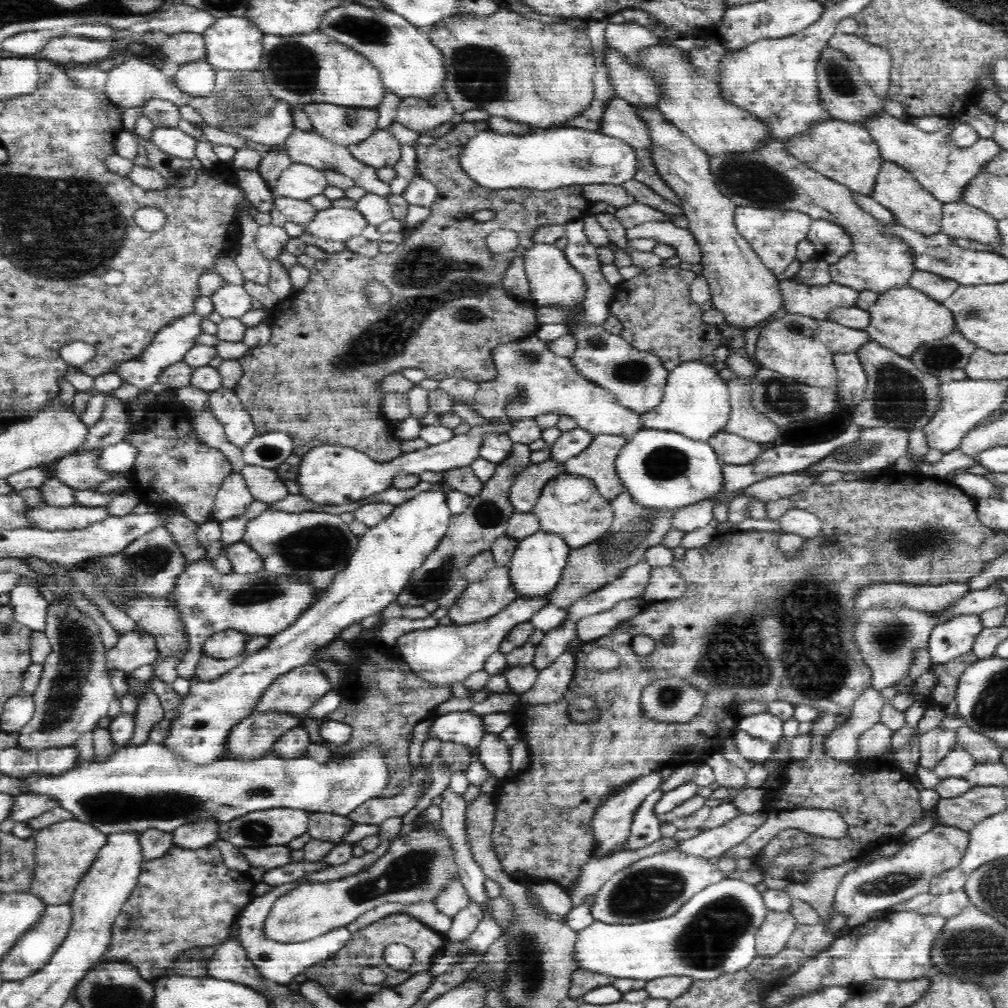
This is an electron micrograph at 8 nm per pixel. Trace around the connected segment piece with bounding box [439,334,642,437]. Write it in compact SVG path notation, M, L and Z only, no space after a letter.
M534 334L512 343L499 344L493 351L492 360L497 368L496 379L472 384L466 379L446 377L439 380L439 388L488 421L518 421L556 413L560 417L571 417L578 427L593 435L615 434L630 437L641 429L640 413L619 404L610 391L591 384L578 373L569 358L552 353L546 343Z

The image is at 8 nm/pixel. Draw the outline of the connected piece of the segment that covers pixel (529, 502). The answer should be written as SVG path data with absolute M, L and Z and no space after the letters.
M553 459L528 465L518 474L509 492L513 512L531 512L544 485L564 472L564 463L554 462Z

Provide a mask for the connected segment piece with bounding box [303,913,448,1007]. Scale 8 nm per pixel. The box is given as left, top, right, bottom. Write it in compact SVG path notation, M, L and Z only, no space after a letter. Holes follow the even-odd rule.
M396 913L386 916L378 922L373 922L370 926L366 926L358 932L352 933L352 936L346 946L343 946L332 956L318 962L314 966L307 968L303 974L309 980L314 980L321 984L326 992L334 998L336 1002L340 1002L342 1006L354 1007L364 996L368 994L376 994L386 987L393 987L397 984L406 982L408 978L412 978L418 972L424 972L432 964L433 958L440 953L448 944L448 940L444 933L431 929L416 917L406 913ZM389 944L403 944L412 949L414 953L414 962L410 964L406 971L396 971L384 960L384 950ZM366 966L376 966L385 974L385 978L378 986L370 986L362 981L360 974Z

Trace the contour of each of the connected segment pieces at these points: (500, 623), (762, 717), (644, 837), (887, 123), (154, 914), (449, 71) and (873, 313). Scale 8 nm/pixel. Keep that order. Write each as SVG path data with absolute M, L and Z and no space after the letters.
M553 592L542 596L542 598L518 597L506 608L503 608L482 622L470 624L452 624L449 626L438 625L432 628L413 630L404 633L395 642L396 653L414 674L420 674L422 679L432 686L452 686L458 682L464 682L472 672L478 672L484 668L487 658L499 650L503 638L517 624L530 621L543 606L549 604L549 596Z
M770 711L760 712L742 717L738 721L738 728L762 740L768 740L773 745L783 736L783 720L774 716Z
M657 789L648 794L648 797L642 802L642 809L637 815L637 820L632 824L630 836L625 842L624 851L640 850L645 846L650 846L654 842L658 842L662 838L662 833L659 829L659 822L656 821L655 815L652 811L654 805L665 794L663 790Z
M880 111L865 122L865 129L881 151L882 160L896 162L909 170L914 178L940 202L961 201L962 193L982 169L1003 150L990 138L978 139L968 147L953 146L952 132L958 119L950 119L942 130L924 132L912 123L893 117L888 111Z
M209 844L208 846L194 850L180 849L180 847L173 846L160 858L145 860L143 862L138 879L138 886L134 888L134 891L130 894L130 898L126 900L125 905L121 908L121 912L118 913L118 916L115 918L113 924L113 937L110 944L107 946L103 959L105 962L118 962L119 959L121 959L121 962L132 962L133 965L137 967L138 974L140 974L142 978L152 982L155 978L158 978L168 969L173 967L177 954L184 951L188 952L189 949L196 946L214 946L214 944L218 944L218 942L225 940L230 934L232 924L237 920L239 914L244 910L244 907L256 898L256 885L257 883L250 878L250 875L246 871L237 871L226 867L220 851L217 850L217 847L214 844Z
M500 8L486 18L473 15L452 16L442 19L428 35L442 51L446 77L442 88L456 113L482 109L494 116L529 125L531 128L548 129L560 126L582 114L595 99L594 57L587 32L560 23L544 24L523 18L516 11Z
M910 286L887 290L879 296L879 300L870 308L869 314L870 324L865 330L872 341L908 359L924 344L938 341L956 331L955 320L948 308L922 293L922 290Z

